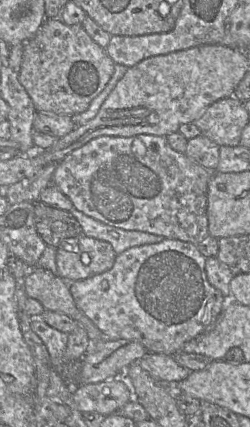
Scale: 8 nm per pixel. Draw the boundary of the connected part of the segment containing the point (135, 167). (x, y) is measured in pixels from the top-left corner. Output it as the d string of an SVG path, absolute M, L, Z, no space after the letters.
M99 136L57 163L52 185L65 194L77 210L100 222L124 230L137 230L191 242L197 246L209 235L207 192L210 177L210 171L188 158L185 153L173 150L164 136Z

